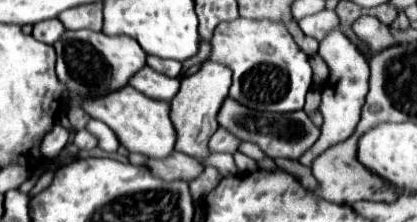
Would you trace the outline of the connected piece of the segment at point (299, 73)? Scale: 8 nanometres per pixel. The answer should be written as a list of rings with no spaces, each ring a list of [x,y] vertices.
[[[243,17],[229,23],[219,23],[211,39],[209,61],[231,67],[233,85],[229,95],[241,105],[273,113],[303,109],[305,95],[311,87],[311,65],[307,55],[297,47],[281,23],[249,21]]]

